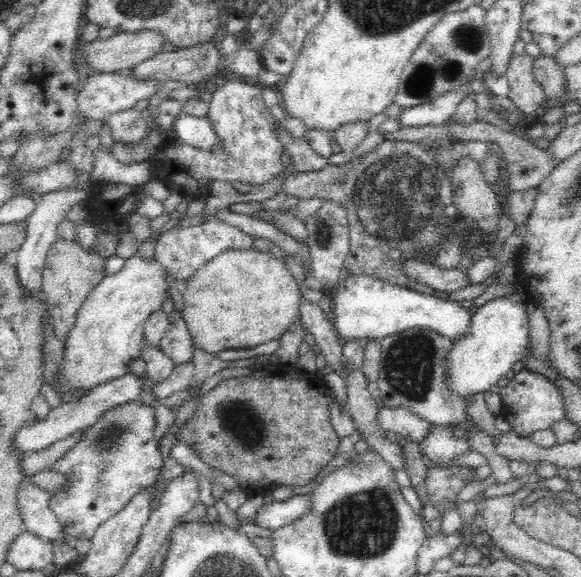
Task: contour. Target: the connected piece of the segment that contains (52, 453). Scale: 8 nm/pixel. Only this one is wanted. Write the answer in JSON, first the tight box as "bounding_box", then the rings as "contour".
{"bounding_box":[21,431,80,477],"contour":[[[77,431],[67,438],[51,443],[40,451],[34,451],[32,454],[25,455],[21,462],[23,473],[31,477],[44,469],[49,469],[50,465],[56,459],[62,457],[79,439],[80,432]]]}

